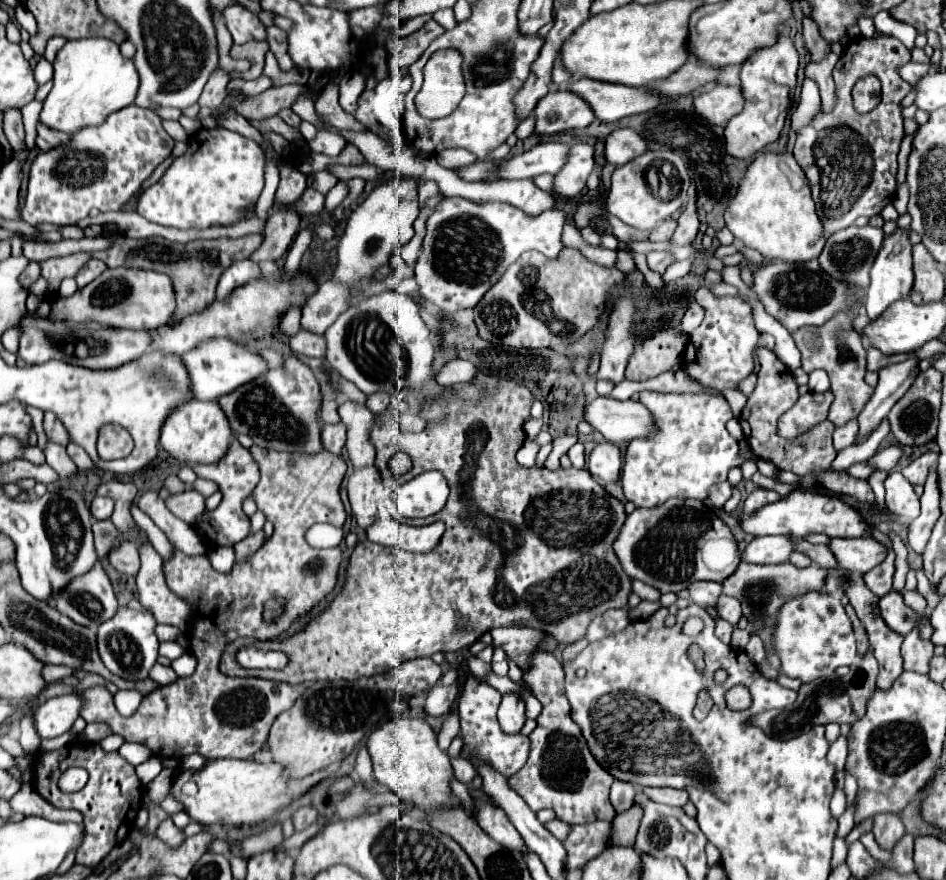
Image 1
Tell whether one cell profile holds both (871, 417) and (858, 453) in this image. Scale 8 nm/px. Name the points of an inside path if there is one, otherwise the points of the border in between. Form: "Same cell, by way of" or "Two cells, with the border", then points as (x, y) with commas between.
Two cells, with the border (853, 445), (858, 445), (862, 440), (865, 440), (868, 436), (871, 436), (878, 429), (878, 426), (880, 426), (882, 420), (887, 419)

